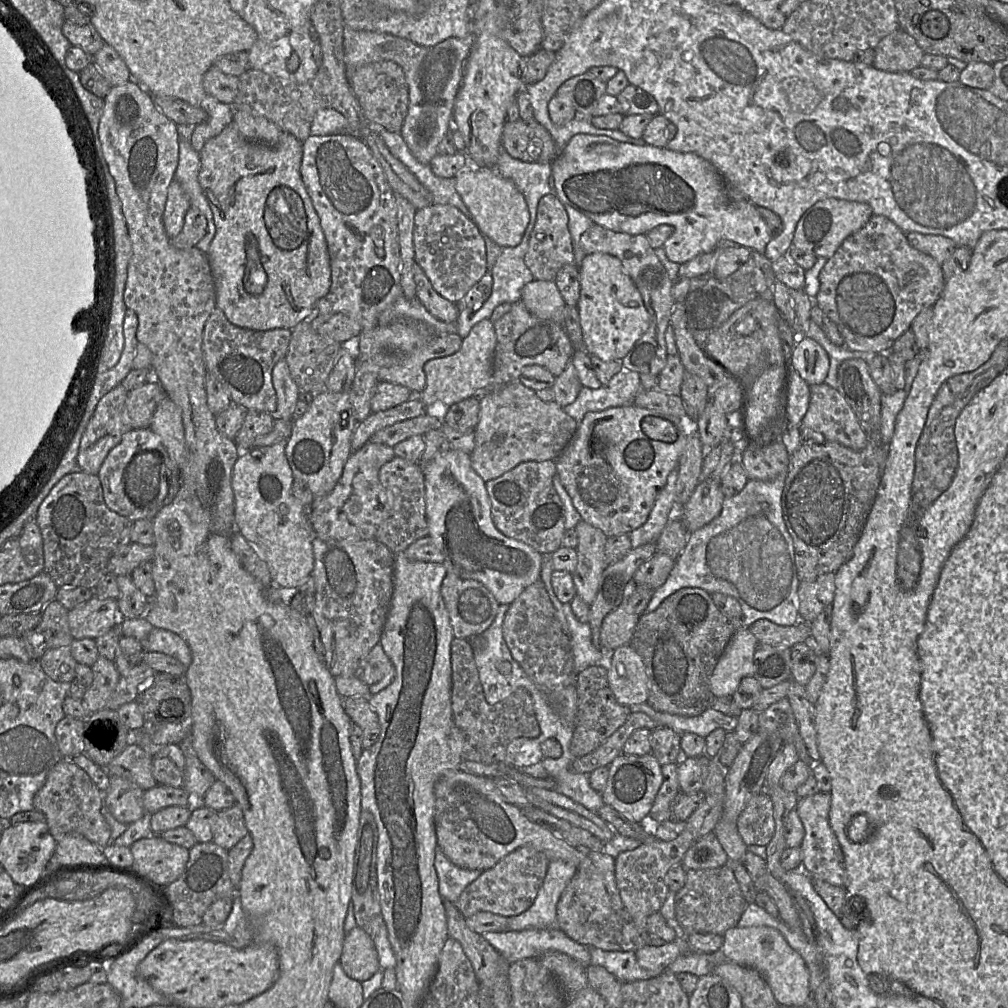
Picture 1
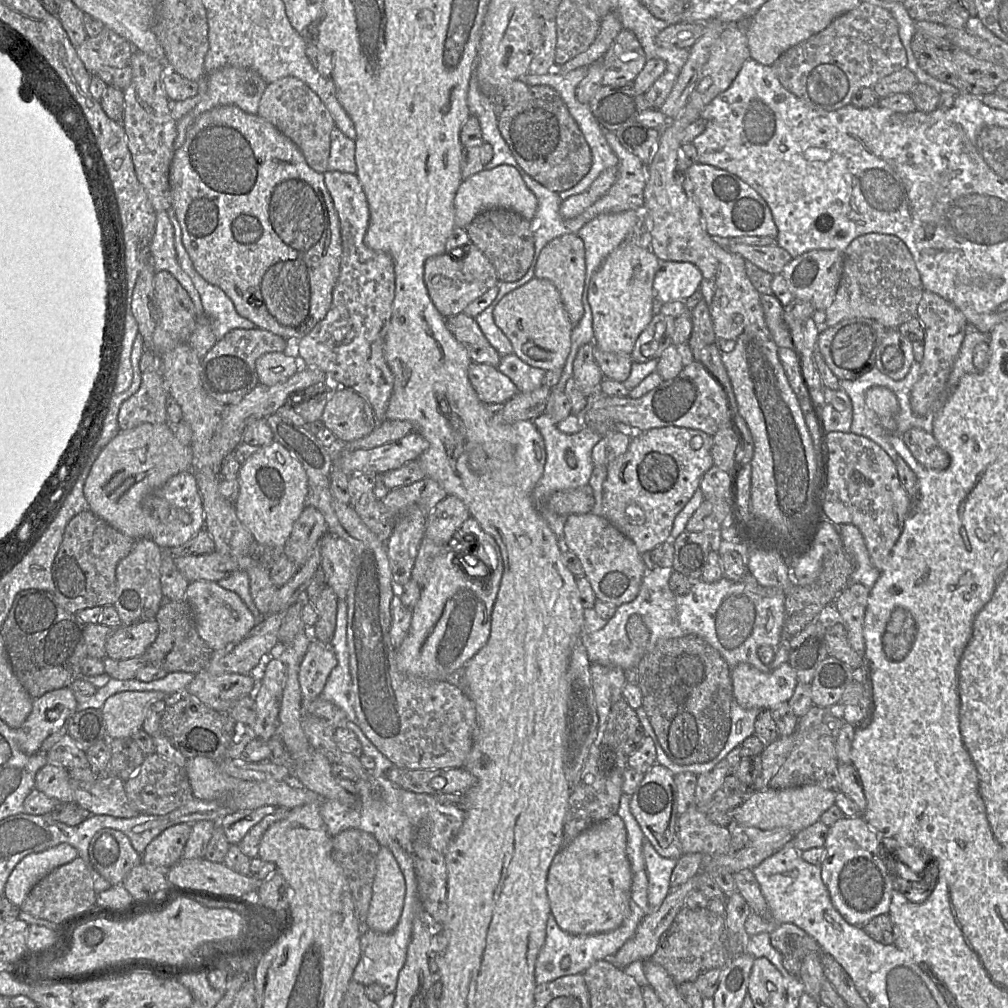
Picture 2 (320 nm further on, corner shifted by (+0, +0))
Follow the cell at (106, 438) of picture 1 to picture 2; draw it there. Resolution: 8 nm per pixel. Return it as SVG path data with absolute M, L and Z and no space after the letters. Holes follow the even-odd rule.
M158 369L142 372L139 390L120 407L118 425L120 431L129 430L144 423L168 423L166 400L168 390Z

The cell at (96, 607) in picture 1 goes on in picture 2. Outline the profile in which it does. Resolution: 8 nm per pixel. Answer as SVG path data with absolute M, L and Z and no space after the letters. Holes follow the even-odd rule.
M145 619L114 628L106 641L106 654L114 660L142 656L158 635L154 619Z

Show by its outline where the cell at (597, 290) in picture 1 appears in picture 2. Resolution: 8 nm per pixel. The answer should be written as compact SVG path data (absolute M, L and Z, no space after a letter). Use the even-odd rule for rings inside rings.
M626 239L594 272L588 288L594 345L604 352L631 355L636 340L653 318L653 281L659 259L650 248Z

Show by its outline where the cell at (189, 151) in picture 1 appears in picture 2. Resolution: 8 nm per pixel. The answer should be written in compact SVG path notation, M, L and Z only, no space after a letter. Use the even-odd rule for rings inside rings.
M172 207L167 211L174 228L175 247L181 268L189 275L197 289L205 316L212 324L214 335L219 340L234 329L253 329L256 325L240 316L226 293L206 281L195 269L182 242L182 229Z

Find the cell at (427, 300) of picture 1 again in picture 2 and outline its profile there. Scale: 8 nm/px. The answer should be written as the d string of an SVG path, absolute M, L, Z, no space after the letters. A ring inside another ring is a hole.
M461 312L447 317L446 325L467 350L472 362L498 367L501 356L487 341L474 318Z

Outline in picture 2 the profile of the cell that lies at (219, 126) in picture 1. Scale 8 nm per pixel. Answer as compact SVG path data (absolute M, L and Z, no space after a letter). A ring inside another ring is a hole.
M227 66L220 68L212 73L205 74L206 77L206 94L190 112L177 121L177 136L174 141L174 148L180 148L186 137L186 132L192 122L201 113L222 105L234 105L248 114L257 114L261 97L268 85L263 78L255 71Z

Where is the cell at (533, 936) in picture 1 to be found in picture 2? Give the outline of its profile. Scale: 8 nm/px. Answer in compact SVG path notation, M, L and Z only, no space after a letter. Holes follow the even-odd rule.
M631 898L628 913L622 924L616 929L593 935L572 935L558 926L551 913L547 920L545 942L535 963L534 976L536 983L544 984L563 976L581 974L595 962L615 955L622 945L634 935L644 916L645 913L641 907ZM564 957L569 957L571 960L568 969L562 969L561 967L561 961ZM547 964L552 964L553 969L548 970Z

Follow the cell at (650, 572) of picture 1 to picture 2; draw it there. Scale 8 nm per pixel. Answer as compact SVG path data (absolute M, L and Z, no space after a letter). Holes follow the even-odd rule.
M685 530L674 542L673 571L681 572L690 580L699 580L706 568L709 553L718 551L719 532L690 532Z

